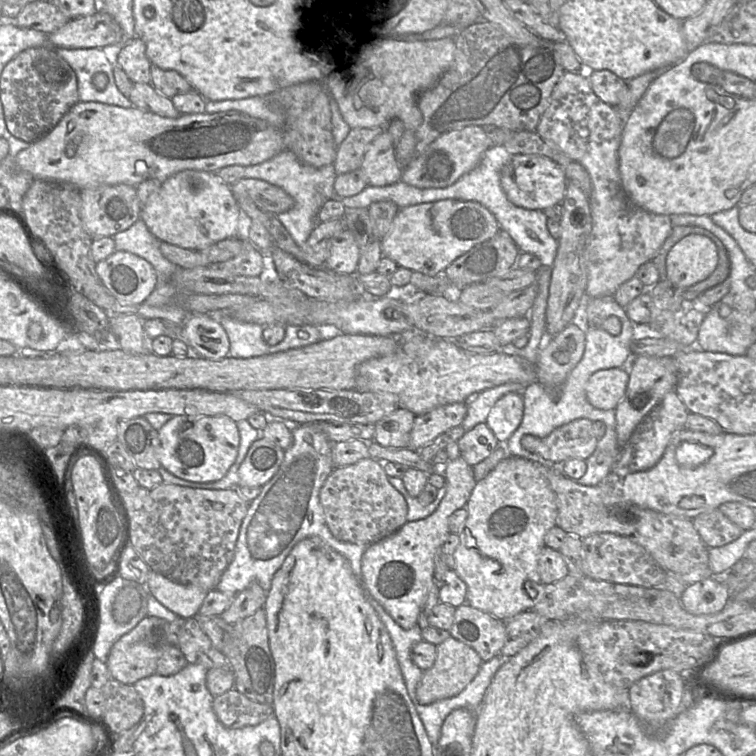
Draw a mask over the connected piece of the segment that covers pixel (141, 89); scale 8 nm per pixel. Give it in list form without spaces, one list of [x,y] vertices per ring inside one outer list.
[[[134,83],[128,99],[133,106],[162,117],[177,118],[181,115],[171,99],[159,93],[150,83]]]

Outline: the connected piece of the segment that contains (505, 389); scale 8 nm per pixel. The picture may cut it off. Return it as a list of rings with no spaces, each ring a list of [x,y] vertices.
[[[509,382],[485,389],[467,401],[467,413],[461,424],[465,431],[469,431],[479,423],[485,423],[494,404],[509,392],[522,393],[527,384]]]

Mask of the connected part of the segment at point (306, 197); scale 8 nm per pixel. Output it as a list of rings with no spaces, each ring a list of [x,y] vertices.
[[[283,149],[267,161],[246,166],[244,178],[254,178],[269,182],[280,187],[293,198],[293,207],[286,212],[278,214],[277,218],[289,232],[295,243],[302,248],[318,223],[317,216],[321,206],[328,199],[334,197],[336,175],[333,164],[315,168],[301,162],[292,151]]]

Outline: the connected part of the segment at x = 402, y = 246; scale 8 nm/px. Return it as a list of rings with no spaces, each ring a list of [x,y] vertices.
[[[444,199],[400,208],[387,234],[380,240],[383,256],[390,258],[399,267],[428,276],[444,273],[445,268],[456,258],[476,244],[490,239],[501,230],[494,215],[476,201]]]

